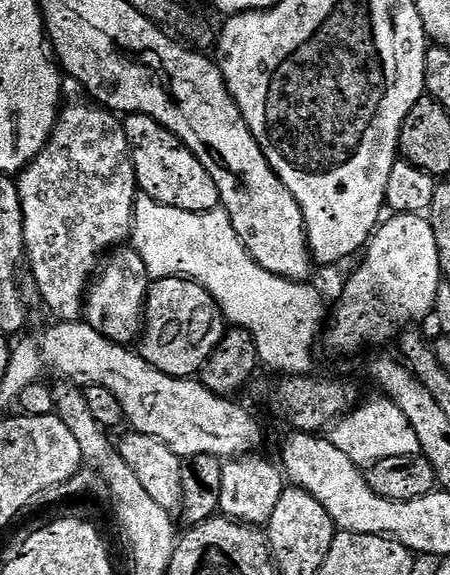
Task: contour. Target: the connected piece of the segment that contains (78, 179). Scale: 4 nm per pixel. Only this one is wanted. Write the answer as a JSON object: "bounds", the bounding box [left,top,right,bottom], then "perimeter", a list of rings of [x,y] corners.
{"bounds":[16,103,139,322],"perimeter":[[[88,103],[60,109],[57,125],[45,143],[45,149],[16,177],[23,210],[27,264],[29,260],[42,302],[61,322],[82,319],[86,289],[95,276],[95,269],[110,249],[124,245],[133,235],[133,211],[139,195],[133,151],[129,148],[124,123],[114,113],[96,103]]]}

